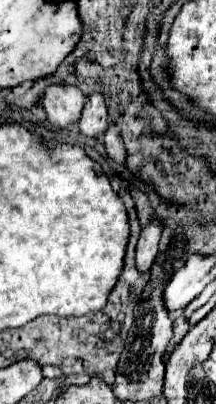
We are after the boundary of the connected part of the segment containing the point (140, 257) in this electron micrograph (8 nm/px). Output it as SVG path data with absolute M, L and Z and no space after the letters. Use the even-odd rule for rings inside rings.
M154 218L150 220L140 234L138 246L136 246L136 266L140 270L150 270L156 254L158 254L158 242L160 242L160 220Z

